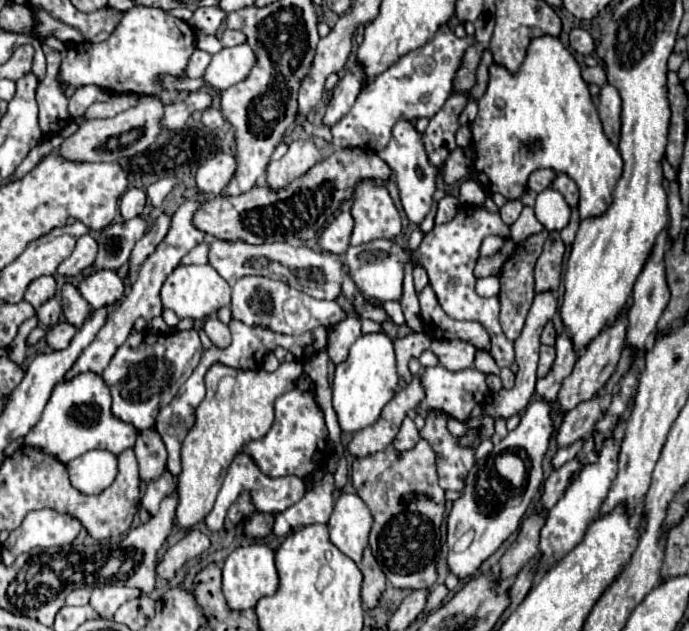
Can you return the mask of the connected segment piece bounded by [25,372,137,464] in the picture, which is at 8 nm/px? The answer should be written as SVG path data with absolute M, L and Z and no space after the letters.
M95 372L77 374L73 380L61 380L55 386L43 410L41 420L25 436L25 444L41 448L43 452L53 454L65 464L95 448L105 448L113 454L121 454L123 450L133 448L137 430L131 424L123 424L119 420L115 424L111 422L113 422L111 420L111 390L107 382L103 382L103 376Z

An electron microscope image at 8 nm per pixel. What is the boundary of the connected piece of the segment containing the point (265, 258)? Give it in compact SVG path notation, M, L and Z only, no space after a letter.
M213 240L209 246L209 264L227 280L229 286L235 286L235 282L243 276L267 276L287 282L287 286L295 290L303 288L305 294L319 300L337 300L341 296L341 276L345 270L339 254L317 252L307 246L291 246L287 242L251 246L245 242Z

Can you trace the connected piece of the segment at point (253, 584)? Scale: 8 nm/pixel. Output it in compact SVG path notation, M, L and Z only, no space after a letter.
M249 544L235 548L225 564L223 564L223 594L233 610L249 610L255 608L255 604L263 596L273 596L277 592L277 570L275 570L275 554L265 544Z

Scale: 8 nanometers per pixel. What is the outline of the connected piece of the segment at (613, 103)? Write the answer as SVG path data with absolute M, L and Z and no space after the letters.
M607 84L601 90L601 104L599 104L599 118L603 122L603 130L607 138L617 146L619 142L619 114L621 114L621 96L615 86Z

